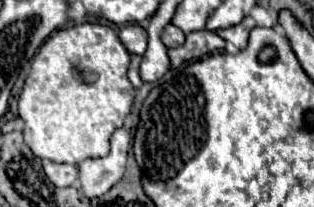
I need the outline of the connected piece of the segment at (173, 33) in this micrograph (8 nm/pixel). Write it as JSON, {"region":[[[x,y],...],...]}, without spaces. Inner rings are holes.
{"region":[[[168,23],[164,27],[164,31],[162,31],[162,43],[166,47],[180,47],[180,45],[184,45],[184,39],[186,39],[184,33],[176,25],[172,25],[172,23]]]}

